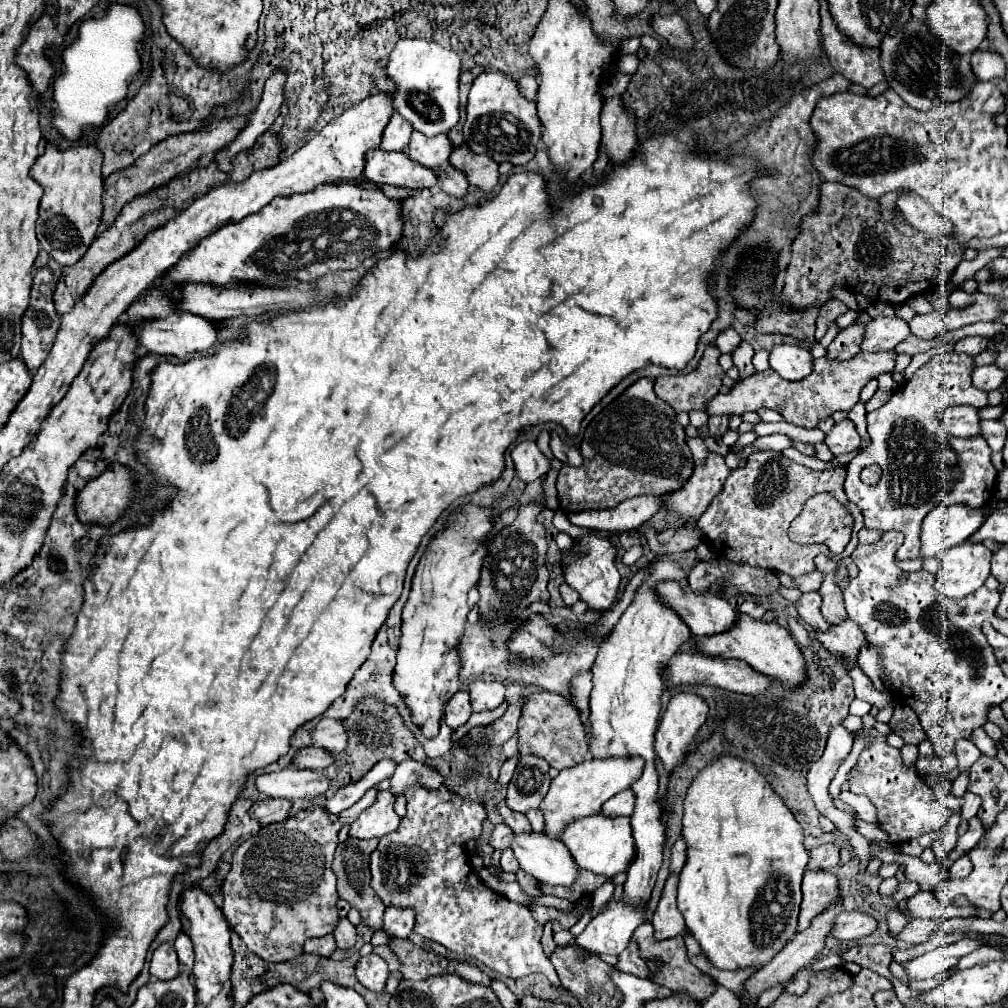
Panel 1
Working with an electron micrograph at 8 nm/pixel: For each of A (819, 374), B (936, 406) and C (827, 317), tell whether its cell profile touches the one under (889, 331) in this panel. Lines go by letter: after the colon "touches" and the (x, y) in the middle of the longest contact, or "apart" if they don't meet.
A: touches (876, 352)
B: apart
C: apart

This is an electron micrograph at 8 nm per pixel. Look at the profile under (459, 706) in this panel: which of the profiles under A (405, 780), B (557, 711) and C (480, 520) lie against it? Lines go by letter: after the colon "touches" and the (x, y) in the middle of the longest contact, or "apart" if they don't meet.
A: apart
B: apart
C: touches (447, 703)

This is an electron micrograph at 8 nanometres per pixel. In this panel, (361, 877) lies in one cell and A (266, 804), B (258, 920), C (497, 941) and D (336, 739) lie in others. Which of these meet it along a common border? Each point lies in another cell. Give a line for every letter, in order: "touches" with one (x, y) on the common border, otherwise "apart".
A: apart
B: touches (333, 871)
C: touches (370, 876)
D: apart

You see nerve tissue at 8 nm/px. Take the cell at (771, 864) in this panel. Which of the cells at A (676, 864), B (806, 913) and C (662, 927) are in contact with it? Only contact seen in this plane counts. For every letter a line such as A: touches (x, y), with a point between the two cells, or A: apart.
A: touches (685, 854)
B: touches (800, 902)
C: touches (677, 905)

